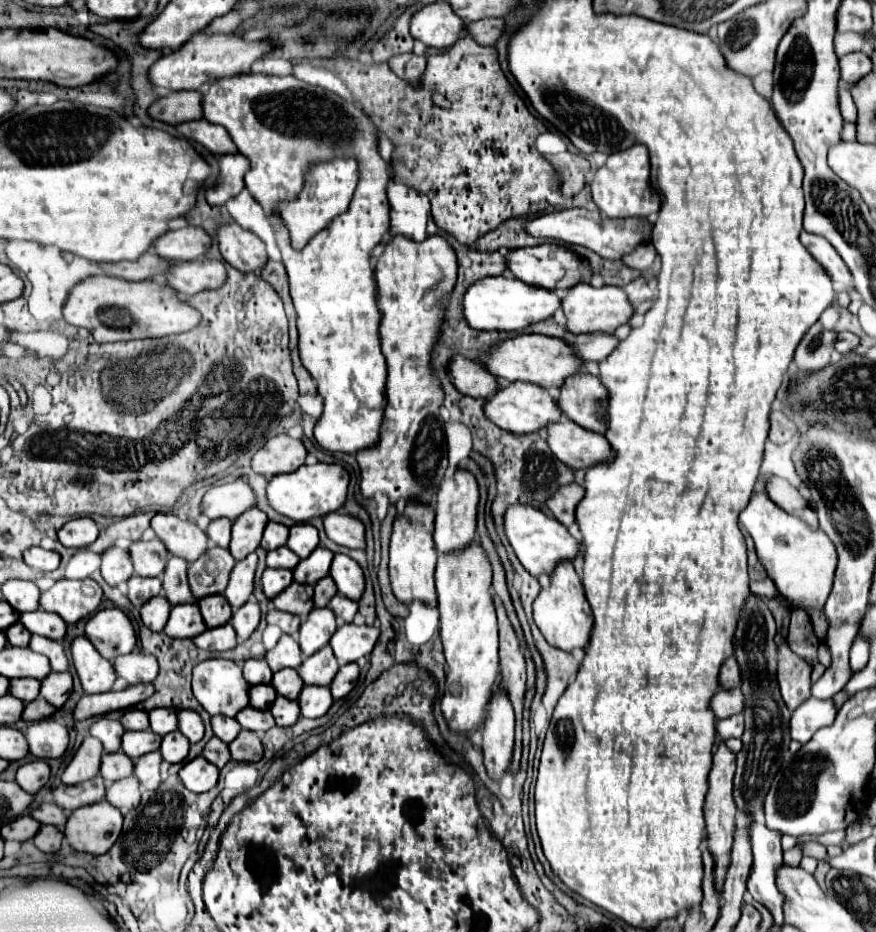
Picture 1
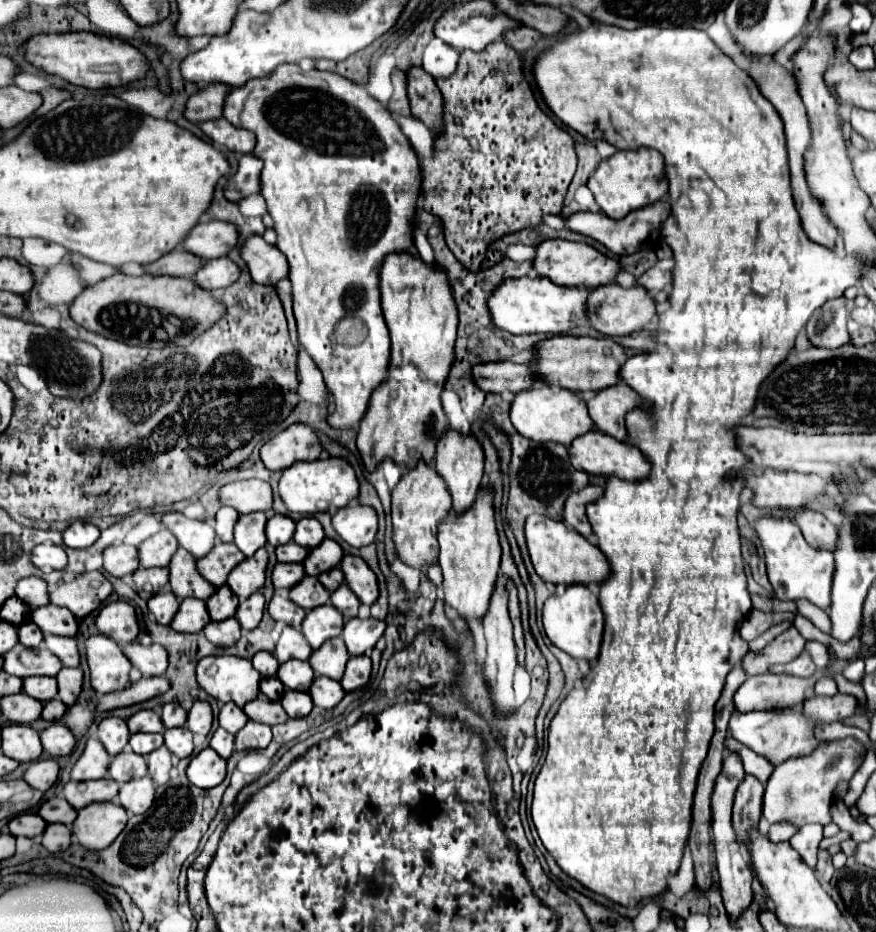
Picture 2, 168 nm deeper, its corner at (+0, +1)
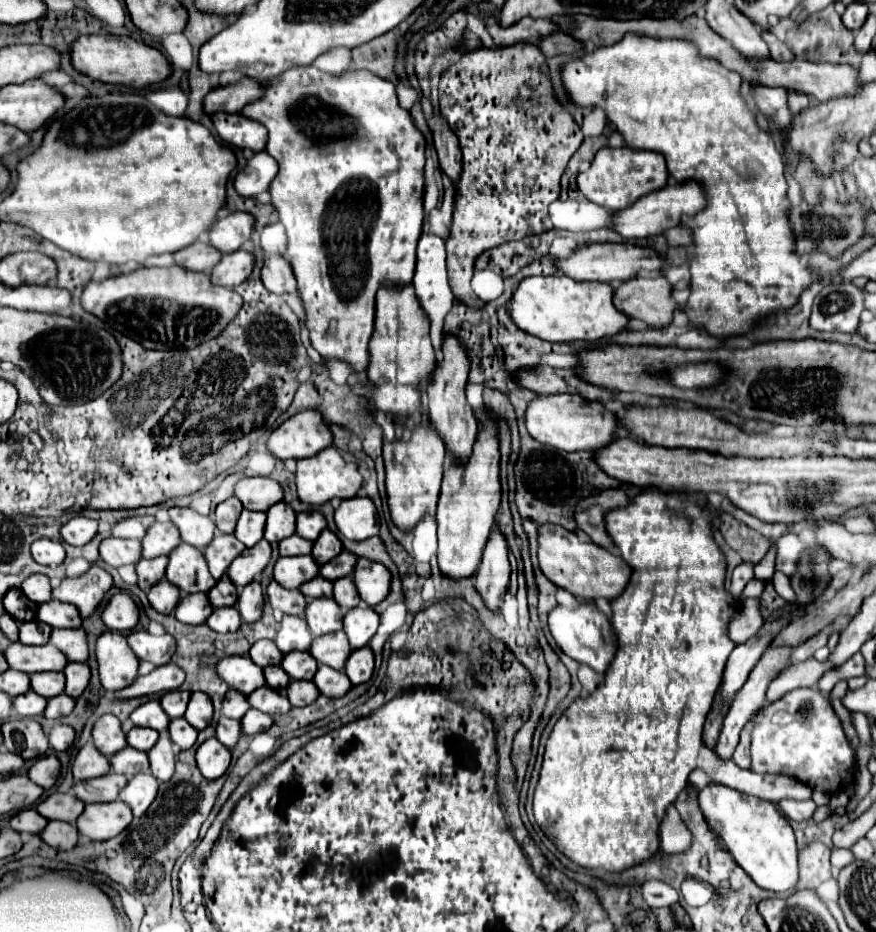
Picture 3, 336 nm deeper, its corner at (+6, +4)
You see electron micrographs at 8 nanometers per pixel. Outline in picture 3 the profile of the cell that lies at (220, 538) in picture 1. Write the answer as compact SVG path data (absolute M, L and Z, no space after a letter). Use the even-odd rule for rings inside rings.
M231 497L231 499L223 501L223 503L219 503L217 509L215 509L215 515L213 515L217 529L223 531L223 533L233 533L241 511L243 511L243 505L241 505L241 501L237 497Z

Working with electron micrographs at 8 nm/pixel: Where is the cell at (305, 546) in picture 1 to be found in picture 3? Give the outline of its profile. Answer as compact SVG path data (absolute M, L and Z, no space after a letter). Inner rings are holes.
M305 511L297 515L297 535L303 539L315 541L325 527L327 527L327 521L321 511Z

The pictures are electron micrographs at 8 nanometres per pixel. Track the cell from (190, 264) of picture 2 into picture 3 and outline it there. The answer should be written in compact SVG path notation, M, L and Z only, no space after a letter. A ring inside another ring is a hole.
M197 241L181 251L175 253L175 263L191 269L191 271L211 271L213 265L217 265L217 259L221 259L223 253L213 249L207 241Z

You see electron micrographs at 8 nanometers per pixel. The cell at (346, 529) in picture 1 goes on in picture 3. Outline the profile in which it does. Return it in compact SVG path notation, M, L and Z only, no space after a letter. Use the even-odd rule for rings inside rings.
M357 495L353 499L341 501L335 509L337 529L353 541L363 541L367 537L379 535L379 525L375 521L375 503L367 495Z

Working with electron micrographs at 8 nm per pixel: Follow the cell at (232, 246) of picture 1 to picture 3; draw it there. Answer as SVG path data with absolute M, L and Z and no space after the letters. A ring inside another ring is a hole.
M269 255L261 269L263 285L277 295L283 293L297 293L297 281L293 277L293 269L285 257Z

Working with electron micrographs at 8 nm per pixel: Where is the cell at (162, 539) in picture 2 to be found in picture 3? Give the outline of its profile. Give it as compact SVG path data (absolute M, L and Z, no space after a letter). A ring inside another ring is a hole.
M153 523L143 537L143 557L153 559L159 555L169 555L181 543L179 529L171 523Z

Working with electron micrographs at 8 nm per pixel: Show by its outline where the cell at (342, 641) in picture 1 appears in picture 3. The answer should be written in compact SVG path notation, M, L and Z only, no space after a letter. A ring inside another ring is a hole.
M353 607L343 619L343 631L353 649L365 647L379 627L379 615L371 607Z

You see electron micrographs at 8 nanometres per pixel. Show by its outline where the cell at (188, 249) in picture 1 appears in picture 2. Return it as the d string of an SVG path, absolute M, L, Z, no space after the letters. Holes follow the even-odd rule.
M210 220L199 222L183 240L185 250L193 252L203 260L227 256L227 252L237 244L237 230L229 222Z

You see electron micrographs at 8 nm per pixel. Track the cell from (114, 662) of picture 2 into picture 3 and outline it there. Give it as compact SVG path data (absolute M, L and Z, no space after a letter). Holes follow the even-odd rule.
M105 631L97 639L99 677L107 691L119 691L129 687L139 675L139 659L129 649L123 633Z

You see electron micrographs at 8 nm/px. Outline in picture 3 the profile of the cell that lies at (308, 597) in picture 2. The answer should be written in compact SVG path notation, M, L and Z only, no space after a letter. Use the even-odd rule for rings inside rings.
M317 575L309 583L301 585L299 589L309 599L315 599L315 597L333 597L333 581L325 581L325 577L321 577L321 575Z

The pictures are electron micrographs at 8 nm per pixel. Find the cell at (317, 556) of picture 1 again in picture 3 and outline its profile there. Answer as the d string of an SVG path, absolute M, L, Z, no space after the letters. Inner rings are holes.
M325 529L325 531L321 531L321 535L317 537L311 555L313 555L313 559L315 559L319 565L325 565L325 563L329 563L333 557L337 557L341 551L343 551L341 539L339 539L333 531Z

